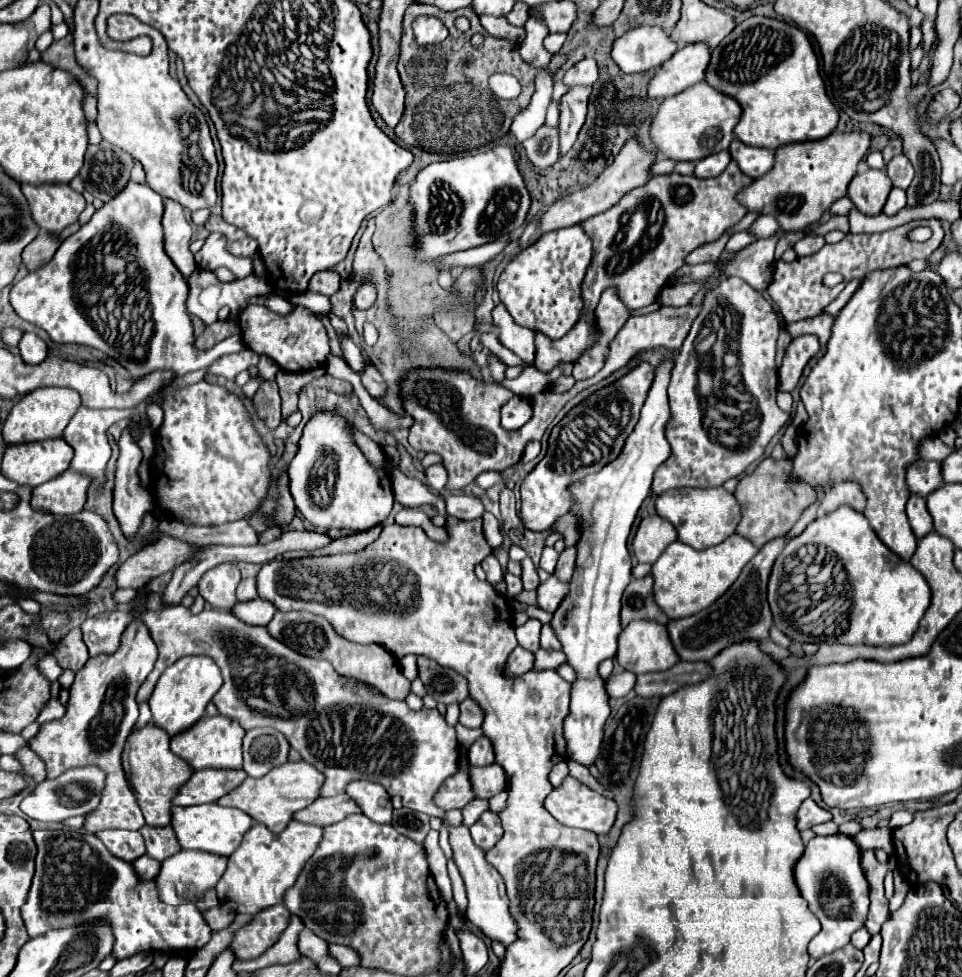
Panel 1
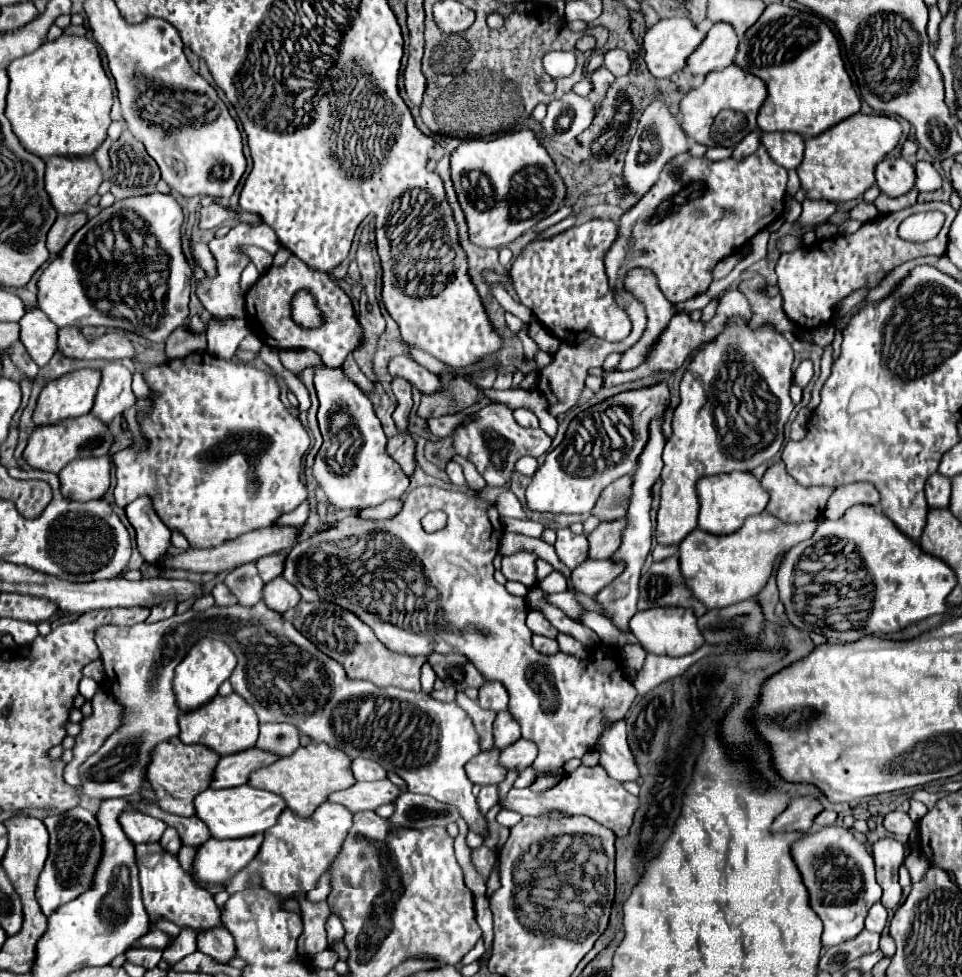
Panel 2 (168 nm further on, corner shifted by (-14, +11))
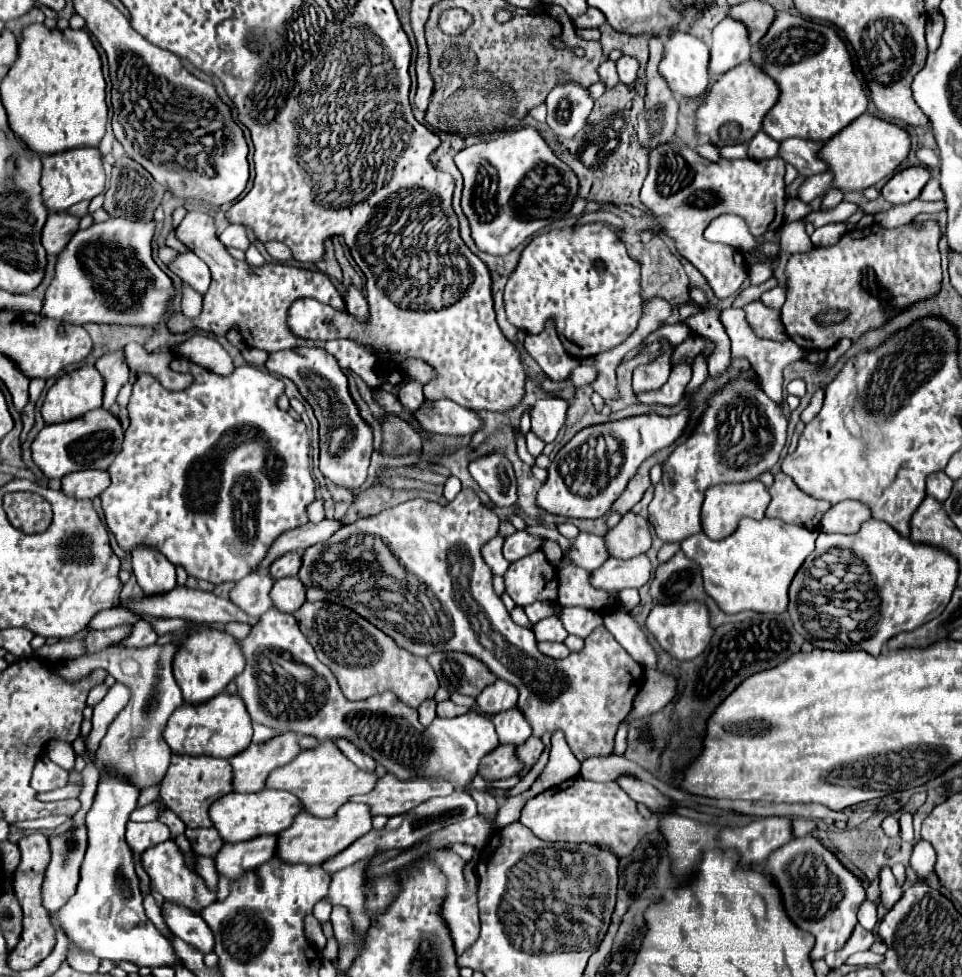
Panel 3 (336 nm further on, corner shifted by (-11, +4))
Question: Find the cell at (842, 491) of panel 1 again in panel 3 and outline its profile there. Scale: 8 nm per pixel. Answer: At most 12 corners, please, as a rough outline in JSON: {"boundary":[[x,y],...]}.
{"boundary":[[841,501],[821,519],[825,533],[853,533],[871,517],[861,501]]}

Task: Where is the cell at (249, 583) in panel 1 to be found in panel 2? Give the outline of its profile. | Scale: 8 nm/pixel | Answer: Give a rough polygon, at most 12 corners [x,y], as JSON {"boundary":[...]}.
{"boundary":[[270,554],[256,562],[264,582],[282,574],[286,554]]}

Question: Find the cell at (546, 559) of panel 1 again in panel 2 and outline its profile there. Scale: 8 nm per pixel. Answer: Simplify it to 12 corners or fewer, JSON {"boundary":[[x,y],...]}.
{"boundary":[[558,530],[554,548],[570,570],[588,558],[588,536]]}

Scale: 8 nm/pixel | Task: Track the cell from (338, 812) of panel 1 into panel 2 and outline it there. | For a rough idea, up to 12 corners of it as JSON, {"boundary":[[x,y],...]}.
{"boundary":[[390,780],[356,782],[330,794],[352,812],[394,802],[400,788]]}

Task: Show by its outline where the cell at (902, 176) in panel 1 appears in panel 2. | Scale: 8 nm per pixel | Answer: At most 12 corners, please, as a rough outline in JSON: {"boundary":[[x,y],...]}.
{"boundary":[[918,160],[918,192],[934,192],[942,176],[930,162]]}

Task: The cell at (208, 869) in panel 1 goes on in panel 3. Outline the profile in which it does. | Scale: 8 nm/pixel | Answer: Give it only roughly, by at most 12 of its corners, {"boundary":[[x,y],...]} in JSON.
{"boundary":[[277,835],[225,843],[213,857],[235,881],[273,859]]}

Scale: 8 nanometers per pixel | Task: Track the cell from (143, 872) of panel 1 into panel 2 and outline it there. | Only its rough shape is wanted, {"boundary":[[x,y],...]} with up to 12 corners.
{"boundary":[[166,828],[160,838],[162,848],[172,854],[180,850],[180,836],[174,828]]}

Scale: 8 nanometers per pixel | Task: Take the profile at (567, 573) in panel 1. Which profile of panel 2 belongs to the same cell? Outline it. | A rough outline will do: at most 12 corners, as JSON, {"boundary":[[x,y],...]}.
{"boundary":[[626,518],[602,522],[590,540],[590,558],[610,558],[622,542]]}

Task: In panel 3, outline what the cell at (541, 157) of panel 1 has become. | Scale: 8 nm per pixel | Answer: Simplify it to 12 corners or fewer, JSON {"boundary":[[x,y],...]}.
{"boundary":[[577,83],[557,85],[545,105],[555,135],[575,137],[593,99]]}

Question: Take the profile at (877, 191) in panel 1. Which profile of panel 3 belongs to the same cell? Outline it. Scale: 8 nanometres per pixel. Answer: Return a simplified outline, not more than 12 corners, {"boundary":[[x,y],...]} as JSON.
{"boundary":[[925,167],[895,173],[881,195],[891,205],[919,197],[931,173]]}

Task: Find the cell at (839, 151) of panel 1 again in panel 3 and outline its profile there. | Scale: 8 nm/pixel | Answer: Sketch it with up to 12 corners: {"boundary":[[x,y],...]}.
{"boundary":[[863,113],[817,157],[833,189],[863,191],[907,157],[907,131]]}

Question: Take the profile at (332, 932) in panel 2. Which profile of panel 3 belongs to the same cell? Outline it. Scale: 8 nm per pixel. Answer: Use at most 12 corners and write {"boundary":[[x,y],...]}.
{"boundary":[[319,901],[313,915],[319,923],[329,921],[329,901]]}

